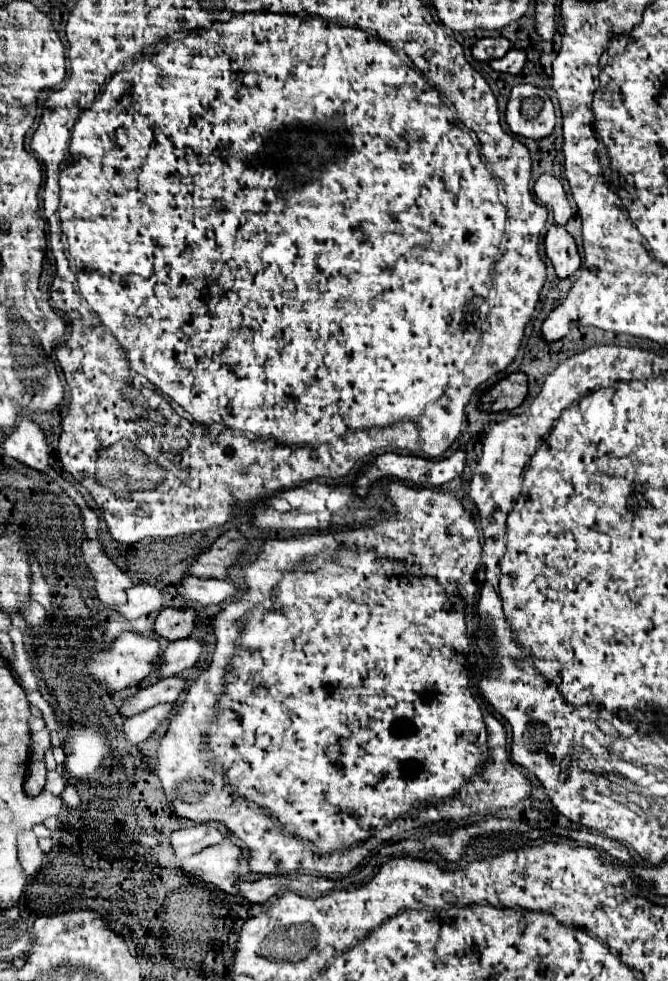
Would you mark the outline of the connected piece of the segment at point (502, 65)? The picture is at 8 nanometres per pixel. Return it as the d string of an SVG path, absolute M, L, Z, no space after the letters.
M509 50L503 58L497 58L497 60L491 60L491 68L493 70L499 70L499 72L509 72L509 74L519 74L523 70L527 62L527 54L525 50Z

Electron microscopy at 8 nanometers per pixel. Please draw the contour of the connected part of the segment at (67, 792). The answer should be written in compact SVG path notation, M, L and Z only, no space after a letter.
M69 784L69 786L63 790L61 798L63 798L65 806L69 808L69 812L77 812L77 810L81 808L81 796L79 796L79 792L77 792L77 788L75 788L75 786L71 786L71 784Z

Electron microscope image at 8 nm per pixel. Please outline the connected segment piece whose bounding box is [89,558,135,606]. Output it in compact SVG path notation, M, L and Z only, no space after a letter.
M107 558L107 566L105 566L105 562L101 562L101 564L95 564L95 566L89 566L89 570L95 578L95 590L97 590L97 598L101 602L105 602L109 606L125 604L125 590L135 586L135 580L131 580L109 558Z

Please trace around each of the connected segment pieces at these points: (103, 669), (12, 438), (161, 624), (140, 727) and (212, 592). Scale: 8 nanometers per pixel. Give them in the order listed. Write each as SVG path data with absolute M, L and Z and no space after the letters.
M125 632L111 644L109 650L103 650L91 656L89 672L109 690L123 690L127 686L133 686L145 680L153 670L159 668L159 662L161 662L161 648L155 638L143 636L137 632Z
M29 416L19 418L17 426L13 428L13 432L3 444L3 450L7 456L23 462L29 468L41 472L47 472L51 468L49 466L51 450L47 446L47 436L43 428Z
M163 608L155 620L155 632L167 640L187 638L197 626L199 616L193 608Z
M157 704L153 708L147 708L145 712L131 716L125 720L125 736L129 740L129 744L139 744L145 738L149 738L151 732L155 732L159 728L159 724L169 718L173 714L173 704Z
M185 576L179 582L177 594L181 594L187 600L195 600L203 606L207 604L223 604L227 598L237 596L241 590L229 580L217 580L217 578L197 578L197 576Z

